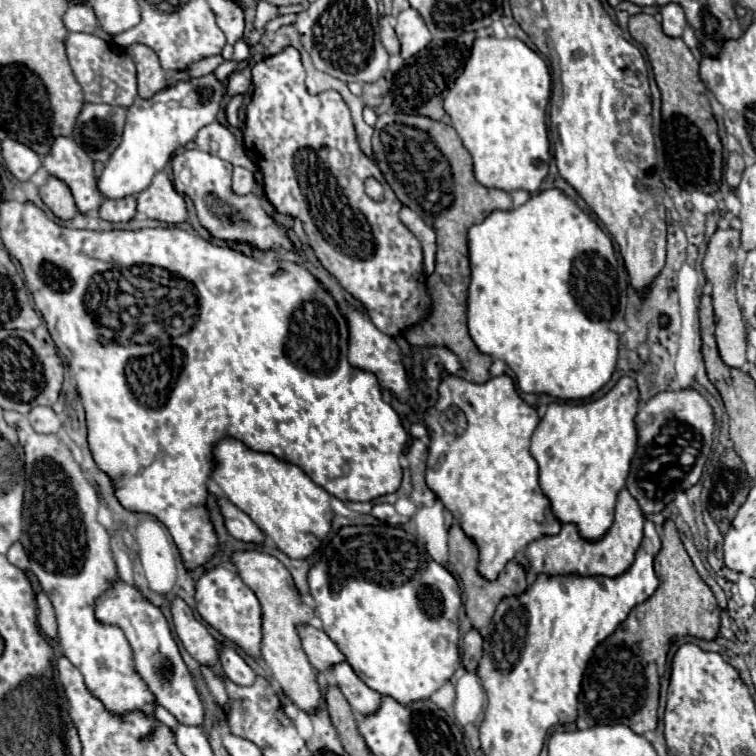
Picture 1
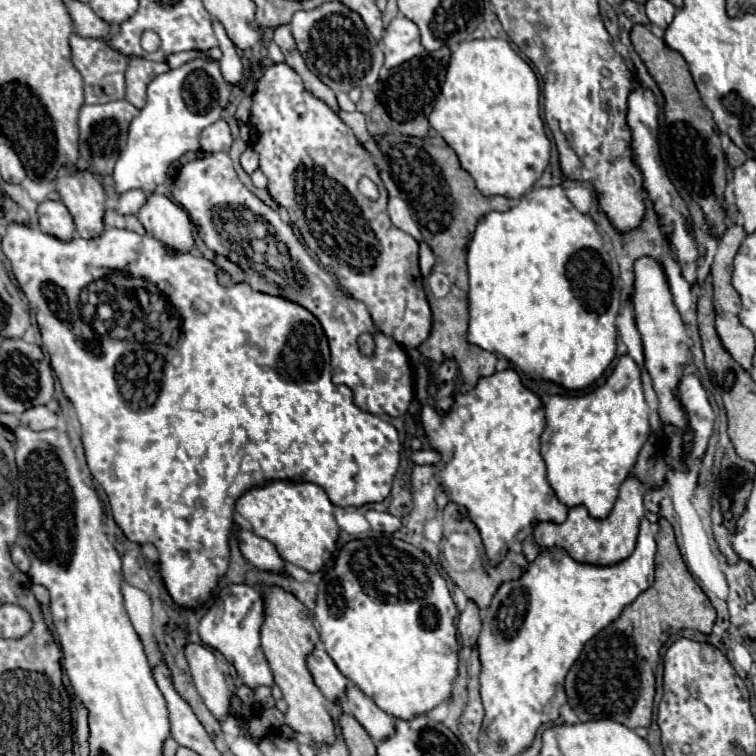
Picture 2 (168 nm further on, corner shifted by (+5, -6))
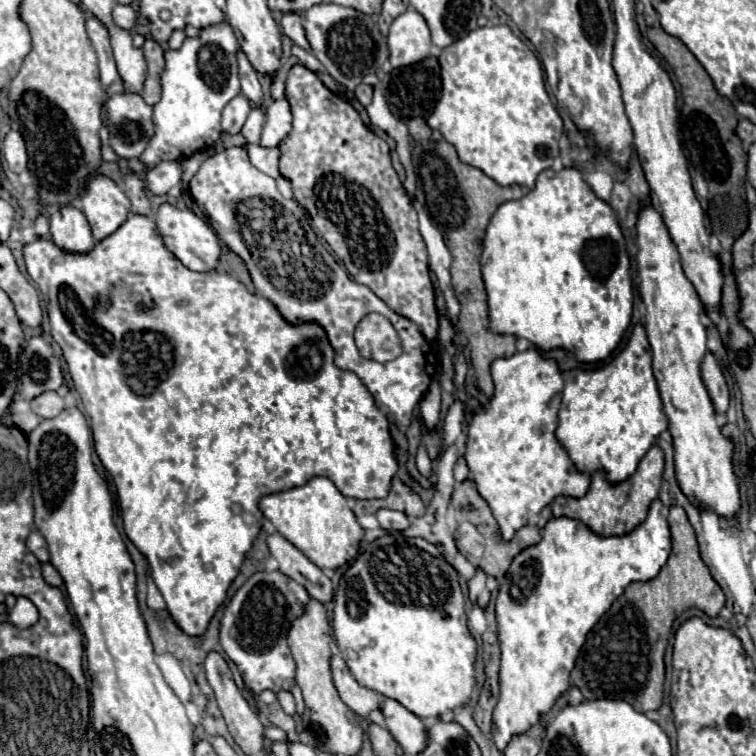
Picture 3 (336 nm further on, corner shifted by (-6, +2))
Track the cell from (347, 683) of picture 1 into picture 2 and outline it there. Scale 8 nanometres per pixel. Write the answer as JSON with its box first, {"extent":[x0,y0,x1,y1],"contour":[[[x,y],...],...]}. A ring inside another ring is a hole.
{"extent":[344,687,394,743],"contour":[[[350,687],[344,697],[344,705],[352,711],[352,715],[360,721],[360,725],[368,731],[374,743],[380,743],[394,735],[394,717],[384,713],[370,697],[366,697],[358,687]]]}

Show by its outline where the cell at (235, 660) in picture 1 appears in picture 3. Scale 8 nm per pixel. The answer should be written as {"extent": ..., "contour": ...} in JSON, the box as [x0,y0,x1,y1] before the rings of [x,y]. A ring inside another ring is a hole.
{"extent":[257,691,299,741],"contour":[[[271,691],[271,693],[261,693],[261,695],[257,695],[257,707],[259,707],[259,711],[261,711],[275,727],[279,727],[279,729],[283,729],[283,731],[287,733],[287,741],[299,741],[299,735],[297,735],[297,731],[295,731],[295,721],[293,721],[293,717],[287,715],[287,713],[281,709],[281,705],[279,705],[279,701],[277,701],[277,697],[275,697],[273,691]]]}

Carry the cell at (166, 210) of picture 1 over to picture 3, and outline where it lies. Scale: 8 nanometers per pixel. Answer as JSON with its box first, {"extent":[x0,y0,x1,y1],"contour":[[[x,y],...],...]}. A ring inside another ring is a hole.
{"extent":[155,203,219,271],"contour":[[[163,203],[159,205],[157,213],[155,213],[155,223],[157,229],[167,245],[167,249],[189,269],[193,271],[209,271],[215,269],[219,263],[219,239],[215,235],[215,231],[201,219],[197,217],[189,207],[179,207],[173,203]]]}

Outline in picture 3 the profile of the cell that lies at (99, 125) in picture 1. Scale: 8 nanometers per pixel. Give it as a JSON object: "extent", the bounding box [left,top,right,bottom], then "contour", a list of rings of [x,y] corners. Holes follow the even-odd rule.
{"extent":[105,93,153,157],"contour":[[[115,93],[105,99],[109,147],[117,157],[139,157],[153,135],[151,107],[139,93]]]}

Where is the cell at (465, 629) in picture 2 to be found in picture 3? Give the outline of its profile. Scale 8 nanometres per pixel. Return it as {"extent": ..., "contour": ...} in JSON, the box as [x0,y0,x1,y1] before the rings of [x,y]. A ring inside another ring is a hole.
{"extent":[469,569,491,609],"contour":[[[477,569],[477,575],[469,581],[469,599],[471,599],[475,605],[479,605],[481,609],[487,607],[489,597],[491,597],[491,593],[489,593],[487,587],[485,587],[485,579],[487,579],[487,575],[485,575],[481,569]]]}

